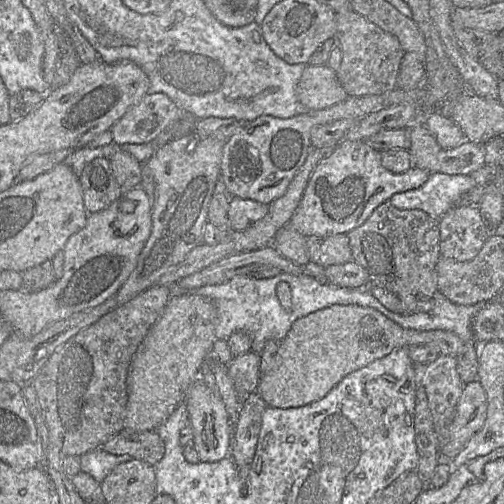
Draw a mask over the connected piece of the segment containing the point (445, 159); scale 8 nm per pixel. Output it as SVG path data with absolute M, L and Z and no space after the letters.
M426 125L410 128L410 154L415 166L432 172L471 175L486 165L485 144L468 140L461 145L444 149Z

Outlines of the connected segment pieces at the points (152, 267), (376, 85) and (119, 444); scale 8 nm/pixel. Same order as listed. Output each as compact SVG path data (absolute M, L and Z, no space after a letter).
M195 132L158 147L145 162L154 179L152 229L137 263L127 280L116 292L118 306L123 305L151 286L169 268L203 242L203 229L208 222L208 208L220 175L225 141L203 138Z
M351 8L346 12L337 12L337 37L342 50L338 79L348 95L381 95L397 88L397 77L406 52L394 35Z
M122 431L118 432L101 448L114 455L128 454L155 465L165 455L165 443L157 431Z

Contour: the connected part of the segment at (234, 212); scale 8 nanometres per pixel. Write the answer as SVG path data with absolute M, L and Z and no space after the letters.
M233 196L228 208L229 227L235 231L244 230L262 219L268 210L269 204Z

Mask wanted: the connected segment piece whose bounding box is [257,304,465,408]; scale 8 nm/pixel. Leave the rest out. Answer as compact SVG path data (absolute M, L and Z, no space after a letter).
M332 305L301 317L293 323L285 338L280 342L278 366L261 376L257 390L266 406L280 408L302 406L322 398L346 375L386 356L392 350L428 343L438 346L441 354L455 358L462 352L465 345L465 342L453 332L403 328L374 308L358 305Z

